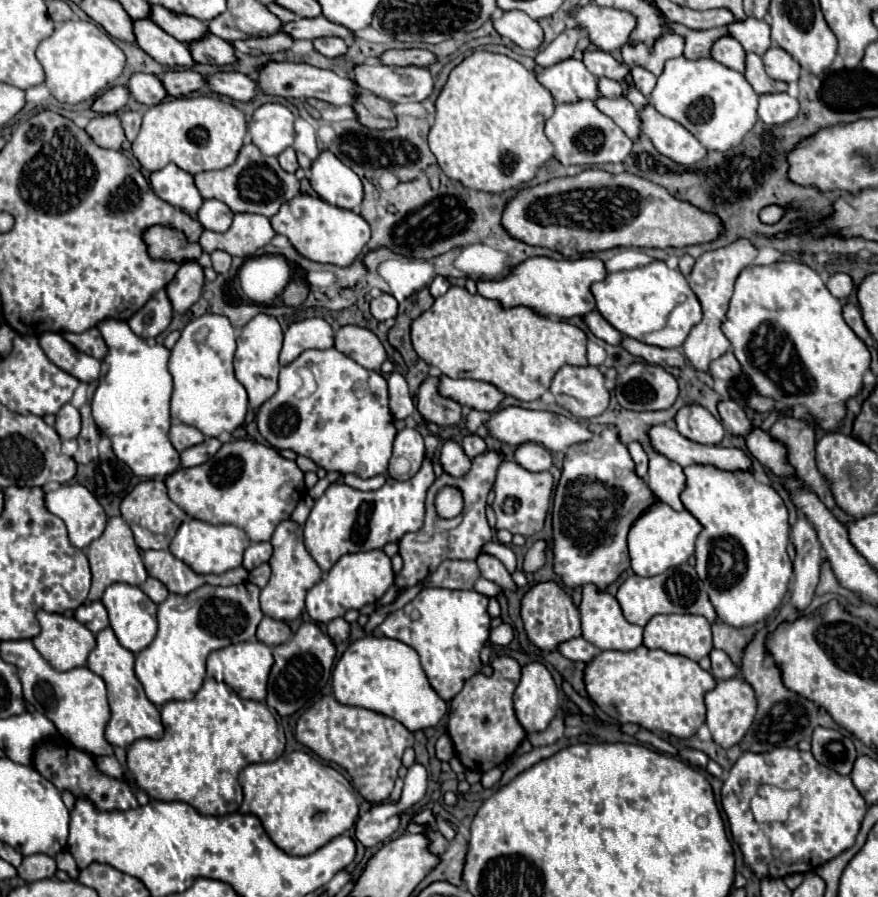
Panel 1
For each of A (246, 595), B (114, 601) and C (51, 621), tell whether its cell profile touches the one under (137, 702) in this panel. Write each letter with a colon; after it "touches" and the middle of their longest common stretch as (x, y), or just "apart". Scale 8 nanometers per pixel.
A: touches (142, 686)
B: touches (119, 641)
C: touches (91, 649)

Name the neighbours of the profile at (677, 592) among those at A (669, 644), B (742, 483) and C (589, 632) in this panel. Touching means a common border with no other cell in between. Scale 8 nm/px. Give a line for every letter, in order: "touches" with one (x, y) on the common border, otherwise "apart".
A: touches (677, 613)
B: touches (706, 592)
C: touches (624, 616)

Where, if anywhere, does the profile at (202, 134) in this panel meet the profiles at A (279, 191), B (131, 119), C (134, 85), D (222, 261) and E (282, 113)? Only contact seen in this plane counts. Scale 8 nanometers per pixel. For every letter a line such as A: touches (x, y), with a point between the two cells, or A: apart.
A: touches (226, 166)
B: touches (139, 129)
C: touches (158, 102)
D: apart
E: touches (247, 128)

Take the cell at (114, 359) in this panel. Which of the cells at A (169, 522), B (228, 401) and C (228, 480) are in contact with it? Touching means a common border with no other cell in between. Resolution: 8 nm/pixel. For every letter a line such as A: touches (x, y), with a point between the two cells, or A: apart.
A: touches (153, 478)
B: touches (172, 385)
C: touches (172, 472)

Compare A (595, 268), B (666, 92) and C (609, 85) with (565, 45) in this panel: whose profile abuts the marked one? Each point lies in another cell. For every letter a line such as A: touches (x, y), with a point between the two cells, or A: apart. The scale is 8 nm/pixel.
A: apart
B: apart
C: apart

